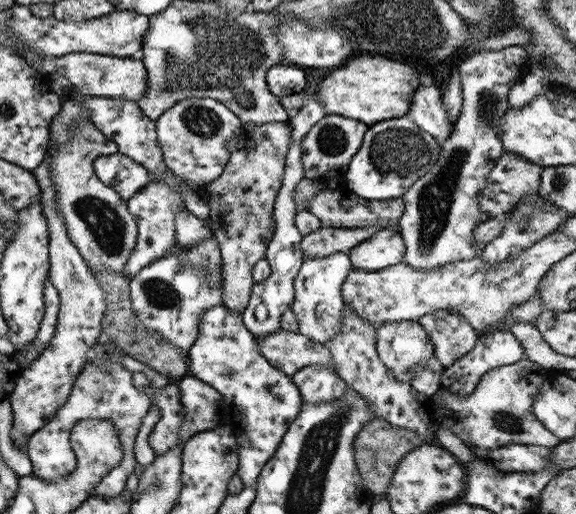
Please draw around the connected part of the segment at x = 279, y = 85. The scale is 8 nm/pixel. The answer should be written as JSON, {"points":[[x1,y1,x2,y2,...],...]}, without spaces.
{"points":[[281,62,272,67,267,73,268,90,278,100,289,95,303,94,306,87,306,73,304,67]]}

